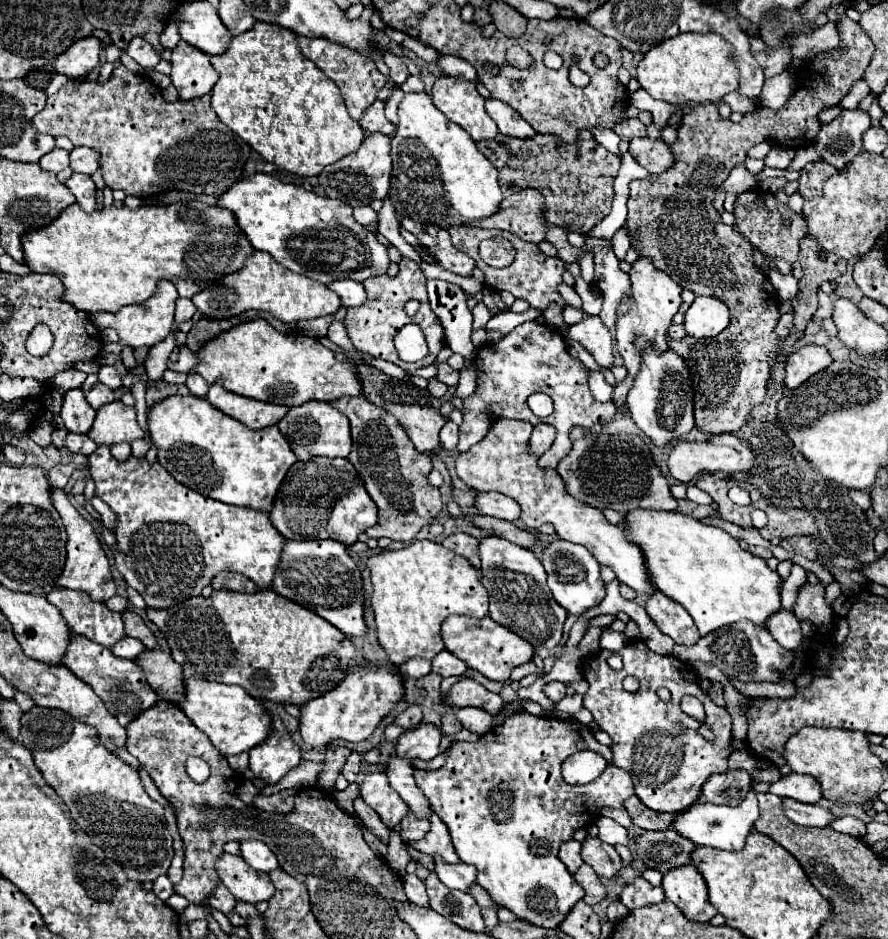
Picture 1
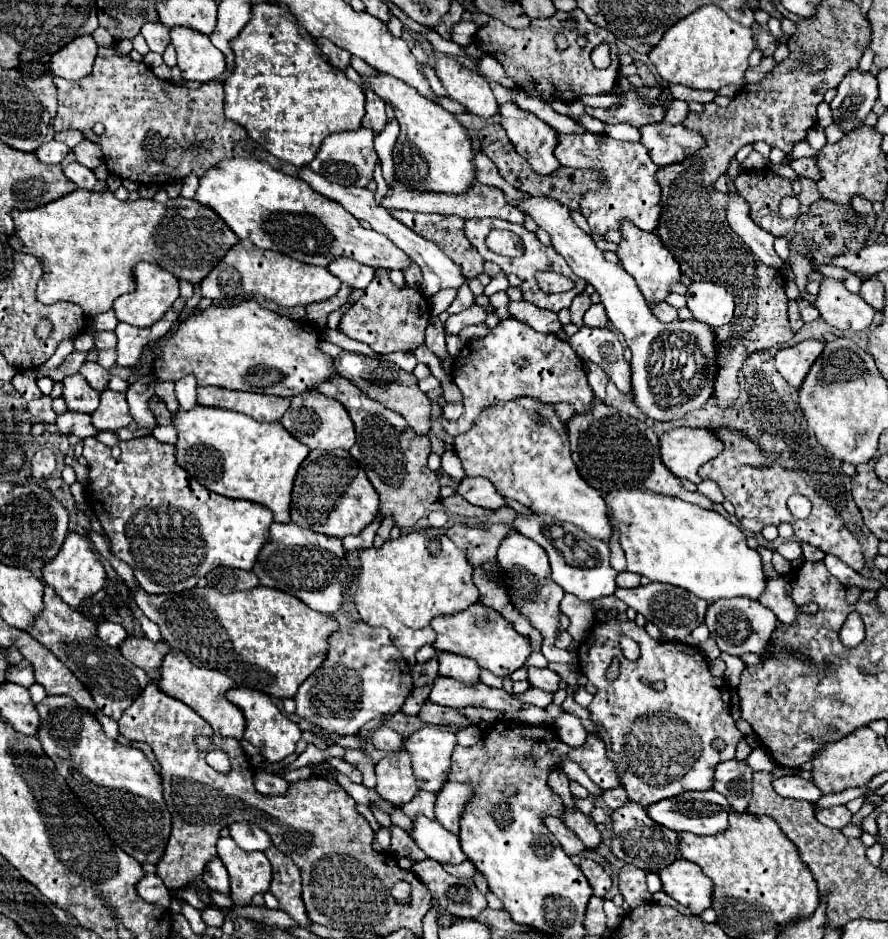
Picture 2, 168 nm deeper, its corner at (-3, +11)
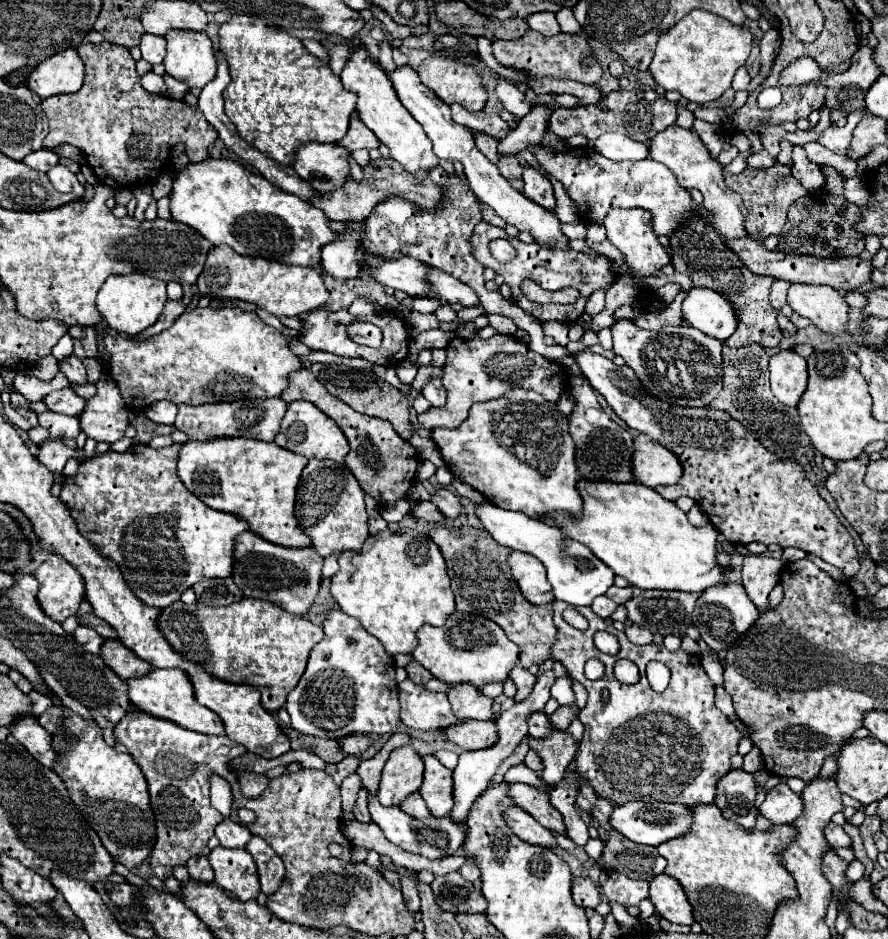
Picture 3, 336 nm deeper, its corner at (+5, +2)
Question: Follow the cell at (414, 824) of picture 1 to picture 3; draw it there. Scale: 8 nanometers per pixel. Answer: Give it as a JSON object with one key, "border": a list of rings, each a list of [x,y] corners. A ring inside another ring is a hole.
{"border":[[[418,791],[412,793],[412,795],[408,795],[408,799],[404,799],[404,803],[400,803],[400,807],[402,807],[404,813],[408,813],[412,817],[418,817],[418,819],[424,819],[424,817],[430,815],[430,811],[428,811],[428,807],[426,807],[426,803],[420,797]]]}

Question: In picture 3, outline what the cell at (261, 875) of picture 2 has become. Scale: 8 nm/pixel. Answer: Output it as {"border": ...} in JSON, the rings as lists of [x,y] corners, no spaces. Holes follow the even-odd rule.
{"border":[[[216,847],[208,855],[210,865],[214,869],[214,881],[228,893],[232,895],[252,895],[252,899],[258,897],[260,893],[260,883],[258,883],[258,871],[252,855],[246,849],[228,849],[228,847]]]}

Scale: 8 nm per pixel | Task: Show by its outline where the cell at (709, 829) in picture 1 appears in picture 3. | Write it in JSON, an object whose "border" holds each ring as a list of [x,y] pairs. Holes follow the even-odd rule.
{"border":[[[624,803],[624,805],[614,805],[608,823],[614,831],[618,831],[620,835],[624,835],[634,843],[660,845],[668,839],[688,833],[690,811],[686,805],[676,805],[676,803]]]}

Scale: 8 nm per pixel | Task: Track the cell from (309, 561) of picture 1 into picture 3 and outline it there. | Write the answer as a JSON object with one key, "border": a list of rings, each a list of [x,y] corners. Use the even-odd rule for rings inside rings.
{"border":[[[244,531],[236,537],[232,579],[238,583],[240,591],[246,597],[264,599],[276,603],[288,613],[304,615],[316,599],[320,585],[320,571],[322,571],[322,557],[316,555],[316,551],[312,549],[288,549],[272,545],[252,531]]]}

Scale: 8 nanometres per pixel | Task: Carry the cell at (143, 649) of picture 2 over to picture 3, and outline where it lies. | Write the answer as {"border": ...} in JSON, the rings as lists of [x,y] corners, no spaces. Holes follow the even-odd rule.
{"border":[[[108,639],[104,647],[100,649],[100,657],[120,679],[134,679],[134,677],[144,677],[150,673],[150,665],[142,659],[138,659],[128,647],[124,647],[118,639]]]}

